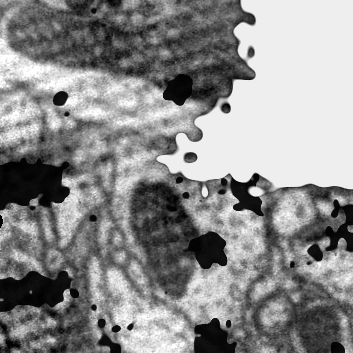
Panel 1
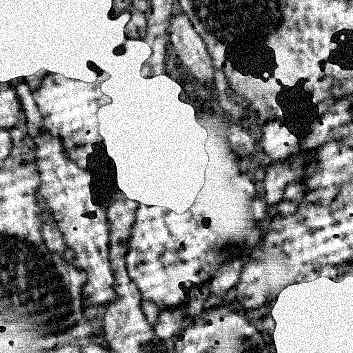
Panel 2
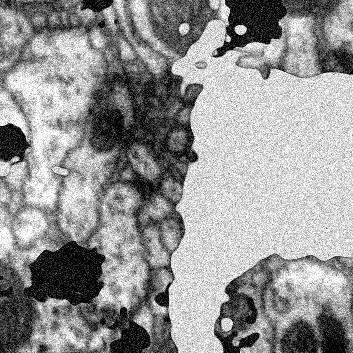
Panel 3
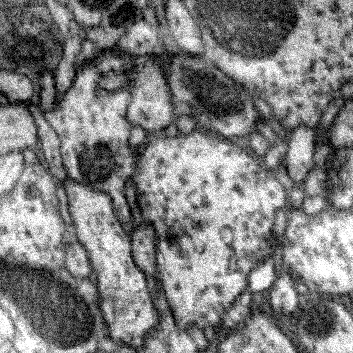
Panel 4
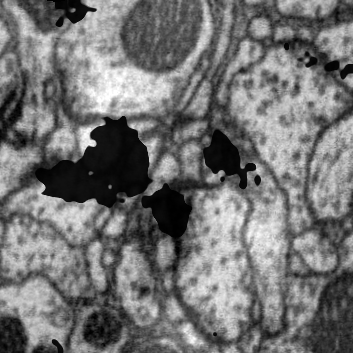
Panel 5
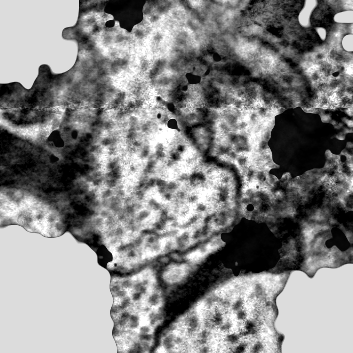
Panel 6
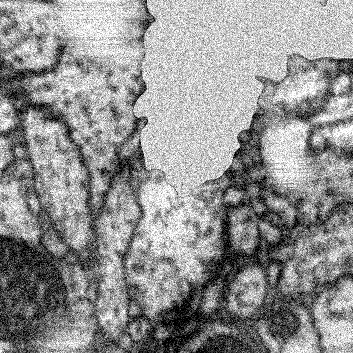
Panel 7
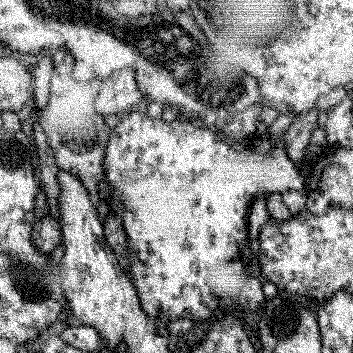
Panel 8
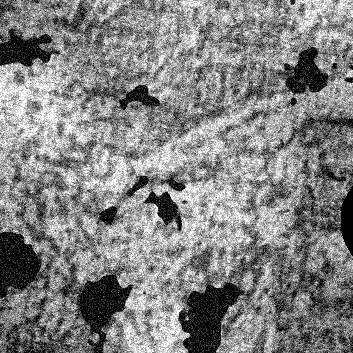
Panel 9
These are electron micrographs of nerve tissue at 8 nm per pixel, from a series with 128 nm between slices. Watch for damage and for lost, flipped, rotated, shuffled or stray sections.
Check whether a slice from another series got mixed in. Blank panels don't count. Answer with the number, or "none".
6

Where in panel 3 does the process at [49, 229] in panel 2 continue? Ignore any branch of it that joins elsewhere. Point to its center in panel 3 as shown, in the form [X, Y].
[31, 224]

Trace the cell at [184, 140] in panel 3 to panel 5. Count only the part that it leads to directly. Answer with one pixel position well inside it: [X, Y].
[165, 177]

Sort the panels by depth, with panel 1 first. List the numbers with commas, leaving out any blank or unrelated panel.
1, 9, 8, 4, 2, 7, 5, 3

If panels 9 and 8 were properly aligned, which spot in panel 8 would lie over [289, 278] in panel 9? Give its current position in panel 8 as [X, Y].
[57, 217]

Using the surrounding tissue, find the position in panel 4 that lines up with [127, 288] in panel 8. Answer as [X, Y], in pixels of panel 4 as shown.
[160, 313]

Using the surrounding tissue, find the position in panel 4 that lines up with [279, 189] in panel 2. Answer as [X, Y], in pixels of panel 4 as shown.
[300, 188]

